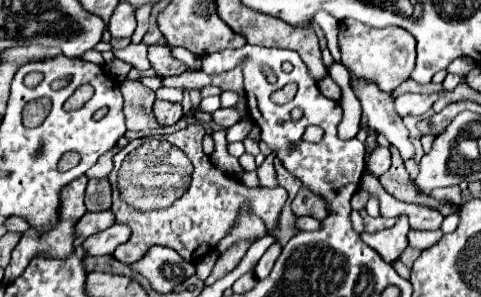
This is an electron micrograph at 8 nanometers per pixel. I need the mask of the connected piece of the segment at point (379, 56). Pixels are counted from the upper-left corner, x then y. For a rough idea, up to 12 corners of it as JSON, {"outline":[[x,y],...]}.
{"outline":[[340,21],[342,63],[390,93],[410,79],[416,39],[402,27]]}

